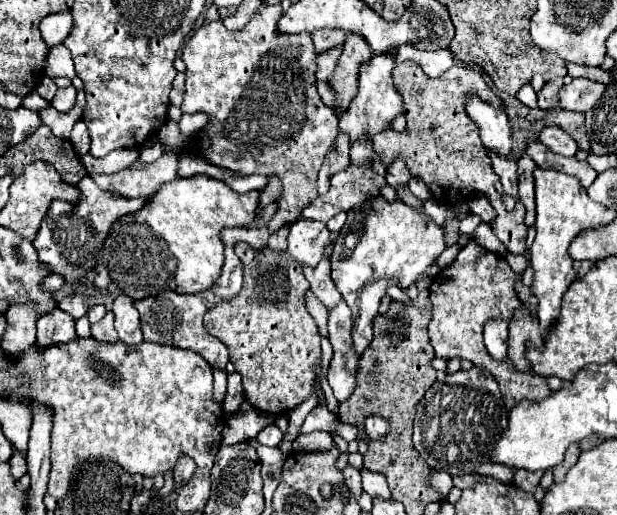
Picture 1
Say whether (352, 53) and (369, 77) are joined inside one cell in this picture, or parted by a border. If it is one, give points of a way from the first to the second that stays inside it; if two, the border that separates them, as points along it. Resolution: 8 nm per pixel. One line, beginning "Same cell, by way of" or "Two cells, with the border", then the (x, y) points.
Two cells, with the border (339, 113), (345, 112), (349, 108), (351, 101), (355, 98), (356, 92), (358, 91), (359, 73), (361, 67), (364, 64), (367, 64), (374, 54)

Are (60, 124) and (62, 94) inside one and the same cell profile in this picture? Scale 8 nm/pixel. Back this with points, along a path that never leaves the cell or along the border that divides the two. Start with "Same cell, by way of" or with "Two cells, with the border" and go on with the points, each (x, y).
Two cells, with the border (51, 106), (57, 109), (57, 111), (67, 113), (67, 111), (70, 111), (76, 105), (78, 90)

